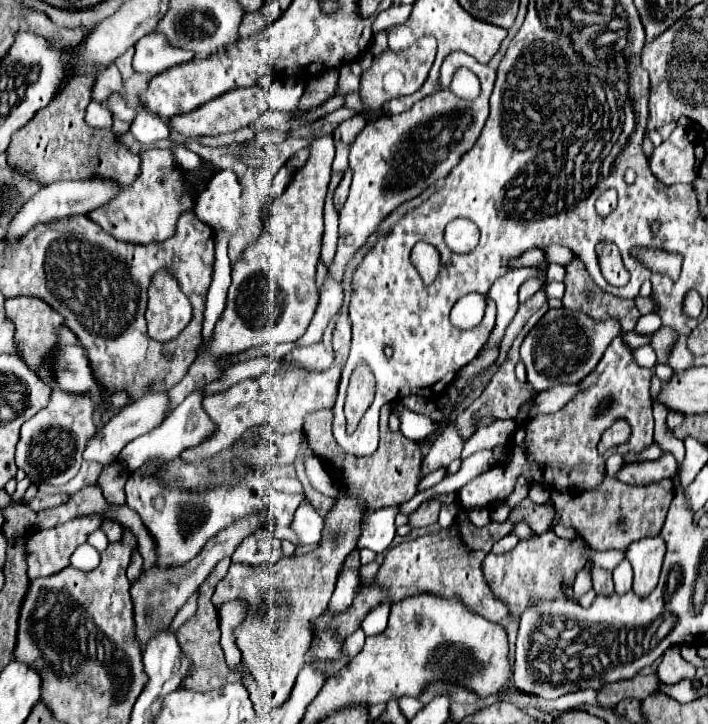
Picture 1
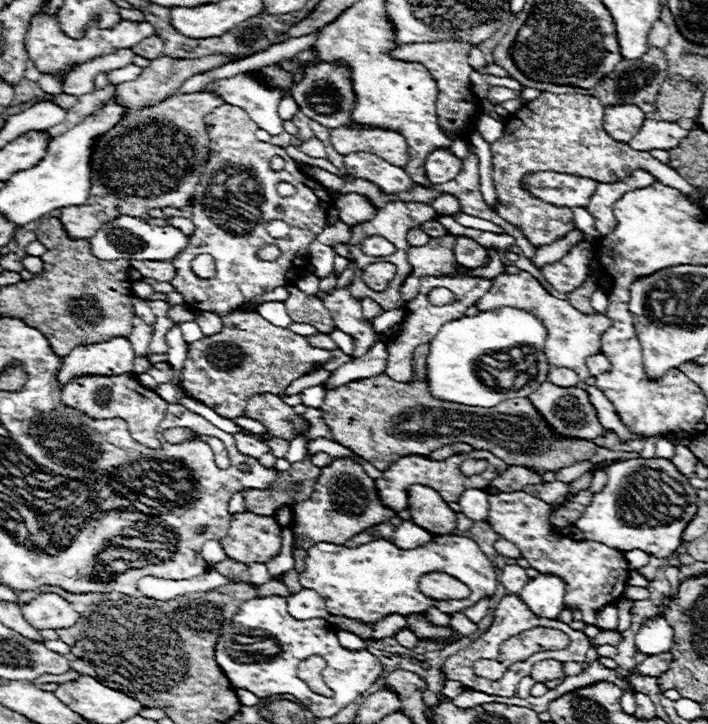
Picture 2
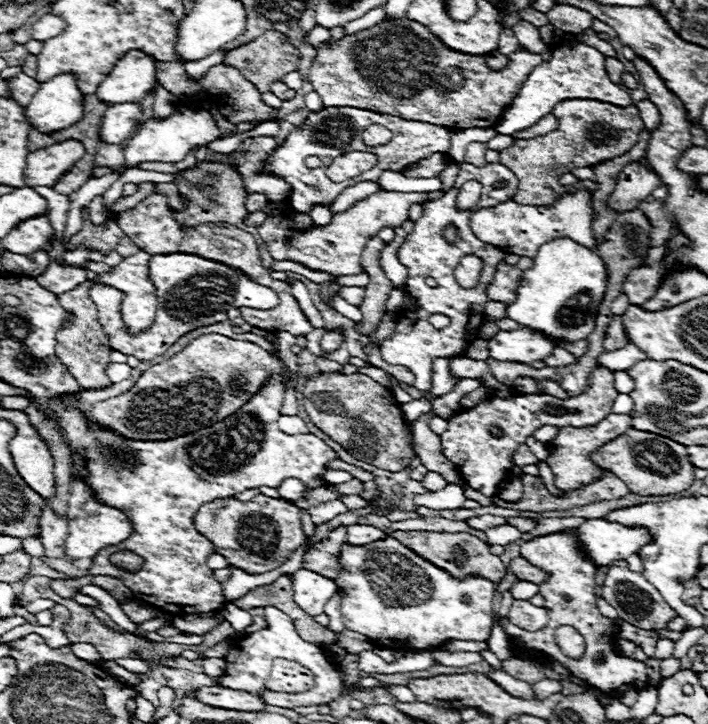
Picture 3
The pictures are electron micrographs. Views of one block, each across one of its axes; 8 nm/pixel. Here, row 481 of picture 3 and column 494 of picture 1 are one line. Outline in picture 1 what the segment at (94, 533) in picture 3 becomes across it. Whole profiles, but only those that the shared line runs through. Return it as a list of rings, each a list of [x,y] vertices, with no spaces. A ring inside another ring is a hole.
[[[452,52],[440,68],[442,90],[428,94],[428,98],[422,98],[402,114],[380,116],[360,130],[356,140],[350,144],[348,160],[354,178],[350,196],[340,212],[338,246],[330,264],[330,276],[334,282],[342,282],[346,264],[366,244],[366,240],[376,232],[378,224],[390,212],[394,212],[406,200],[422,194],[434,182],[446,178],[460,158],[474,146],[488,118],[488,98],[492,94],[494,80],[496,70],[476,62],[470,54]],[[460,66],[470,68],[482,82],[482,92],[476,100],[462,100],[450,90],[452,74]]]

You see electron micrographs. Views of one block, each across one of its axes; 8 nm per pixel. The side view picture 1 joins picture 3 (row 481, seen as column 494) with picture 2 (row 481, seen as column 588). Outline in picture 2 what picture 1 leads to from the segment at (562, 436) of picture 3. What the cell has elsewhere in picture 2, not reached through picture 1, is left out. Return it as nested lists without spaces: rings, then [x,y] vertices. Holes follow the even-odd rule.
[[[560,480],[544,482],[544,484],[530,484],[530,486],[524,488],[526,494],[532,494],[532,496],[536,496],[536,498],[548,502],[548,504],[562,502],[562,498],[566,496],[568,490],[570,490],[570,486],[566,482],[560,482]]]

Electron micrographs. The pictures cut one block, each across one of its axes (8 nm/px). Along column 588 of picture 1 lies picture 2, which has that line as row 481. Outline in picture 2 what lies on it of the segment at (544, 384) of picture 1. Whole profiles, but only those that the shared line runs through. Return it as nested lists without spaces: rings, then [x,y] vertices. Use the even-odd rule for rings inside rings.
[[[334,458],[330,466],[322,468],[322,474],[314,484],[312,498],[292,506],[292,532],[296,536],[292,556],[296,562],[296,572],[306,570],[304,560],[310,546],[318,542],[344,544],[346,540],[350,540],[350,536],[356,536],[358,532],[364,532],[374,524],[388,522],[392,516],[396,514],[388,508],[382,508],[378,496],[374,496],[374,480],[366,476],[366,472],[362,472],[362,466],[354,460]]]

